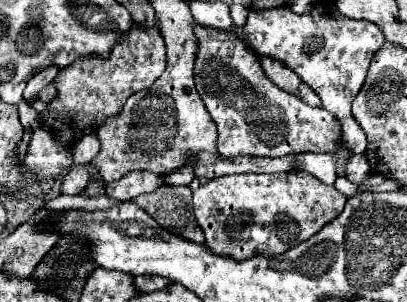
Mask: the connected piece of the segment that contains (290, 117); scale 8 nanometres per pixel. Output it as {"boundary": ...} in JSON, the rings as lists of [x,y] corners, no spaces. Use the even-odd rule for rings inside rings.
{"boundary":[[[193,23],[193,29],[197,37],[195,87],[217,125],[217,151],[223,157],[331,153],[337,157],[337,175],[345,177],[345,165],[353,153],[341,145],[341,125],[337,125],[337,119],[329,111],[309,107],[269,81],[261,69],[259,57],[235,31],[213,29],[199,23]]]}

